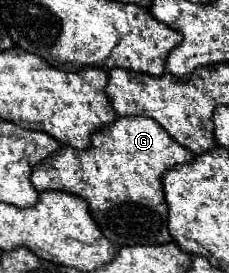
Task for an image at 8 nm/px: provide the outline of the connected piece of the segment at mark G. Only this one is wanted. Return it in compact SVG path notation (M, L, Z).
M126 116L118 118L114 124L104 126L100 132L96 132L92 146L88 150L72 150L70 146L62 146L52 158L40 162L34 168L32 184L38 192L62 190L84 198L102 234L116 246L138 246L138 244L160 246L172 240L168 232L168 206L164 202L162 176L166 170L192 160L194 152L186 150L176 140L172 140L170 134L166 134L166 130L158 122L144 116Z

